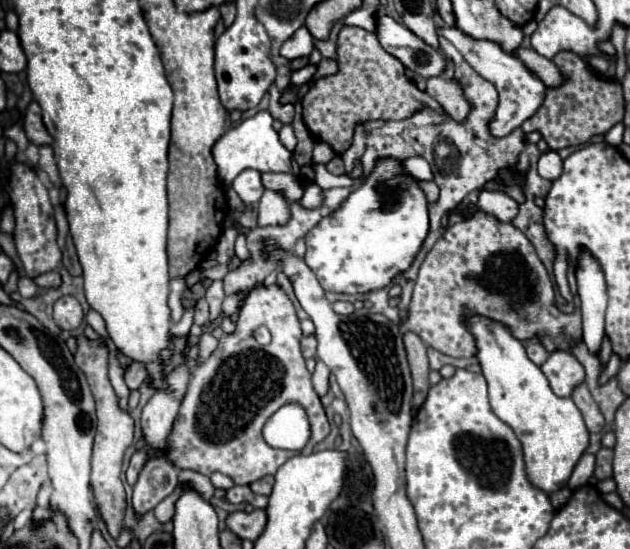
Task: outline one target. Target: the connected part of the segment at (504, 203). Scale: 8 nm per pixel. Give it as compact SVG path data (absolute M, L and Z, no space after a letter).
M481 190L479 194L479 208L487 214L493 214L501 222L511 222L511 218L517 214L517 202L511 200L503 192L487 192Z

